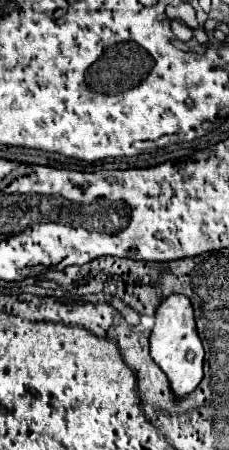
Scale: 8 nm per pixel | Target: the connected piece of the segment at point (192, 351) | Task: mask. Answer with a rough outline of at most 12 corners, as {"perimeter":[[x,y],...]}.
{"perimeter":[[191,301],[159,303],[153,361],[183,397],[203,379]]}

